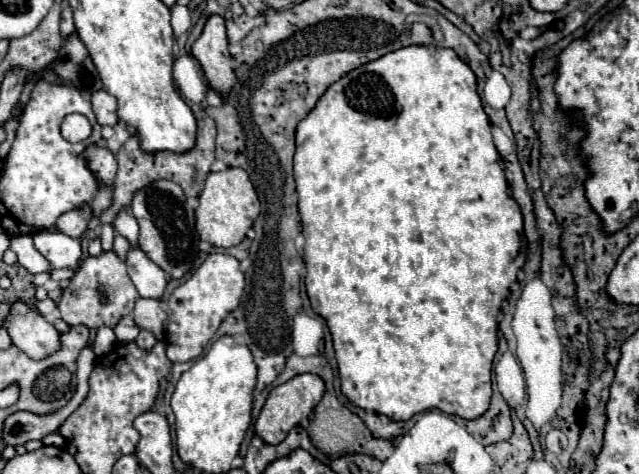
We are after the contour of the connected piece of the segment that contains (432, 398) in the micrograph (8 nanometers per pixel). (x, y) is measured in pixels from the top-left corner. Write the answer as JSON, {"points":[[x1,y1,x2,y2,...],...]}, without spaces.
{"points":[[411,45,353,69,333,83,317,101,315,109,297,125,293,167,305,237,305,289,313,311,325,319,331,331,343,395,355,407,385,415,393,421,409,421,415,413,427,409,439,409,463,419,481,417,491,401,491,365,497,353,497,315,507,299,509,287,517,281,517,273,525,265,525,237,523,215,509,195,503,161,495,149,491,123,477,93,477,77,471,73,469,65,463,63,453,49]]}

